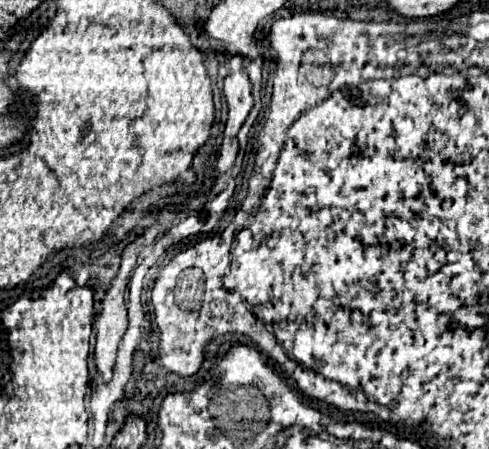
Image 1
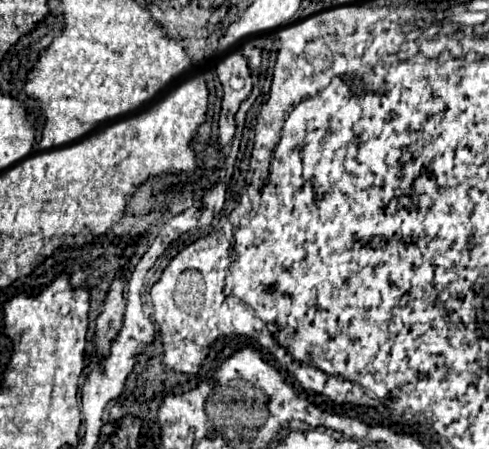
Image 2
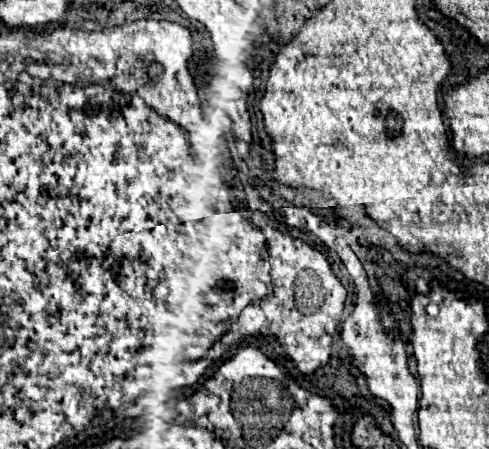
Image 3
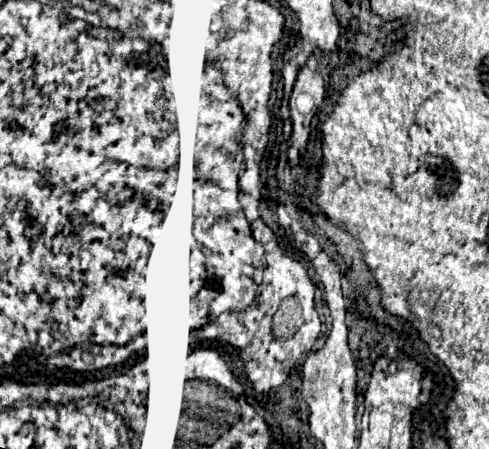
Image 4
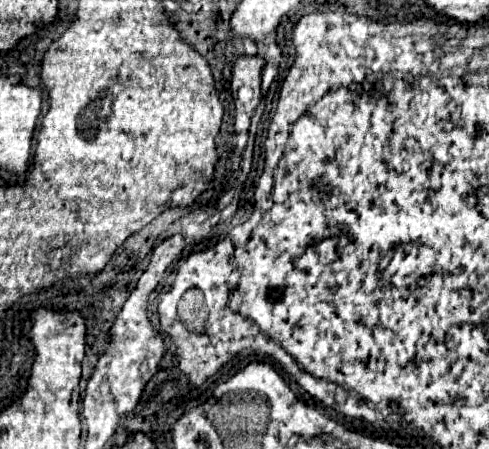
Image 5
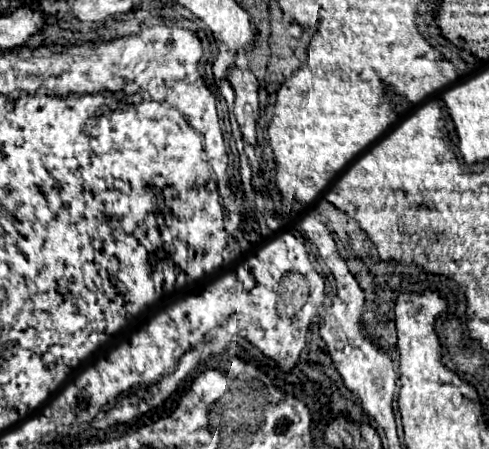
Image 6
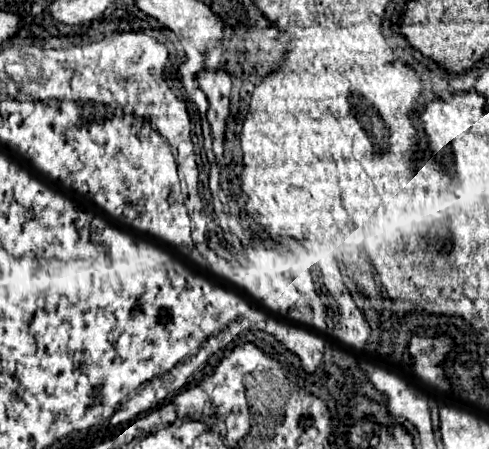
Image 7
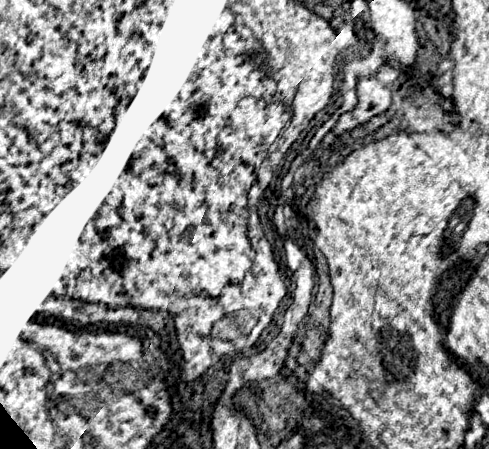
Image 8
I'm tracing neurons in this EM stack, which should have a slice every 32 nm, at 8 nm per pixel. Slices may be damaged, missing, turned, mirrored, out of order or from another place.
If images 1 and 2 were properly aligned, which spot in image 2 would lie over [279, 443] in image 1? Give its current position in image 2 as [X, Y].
[276, 436]

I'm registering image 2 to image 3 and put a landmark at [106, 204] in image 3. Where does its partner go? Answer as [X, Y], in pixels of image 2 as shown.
[366, 186]

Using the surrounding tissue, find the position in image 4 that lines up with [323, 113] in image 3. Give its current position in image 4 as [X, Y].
[383, 152]

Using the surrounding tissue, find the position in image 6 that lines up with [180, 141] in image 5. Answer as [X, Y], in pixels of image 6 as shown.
[320, 149]

